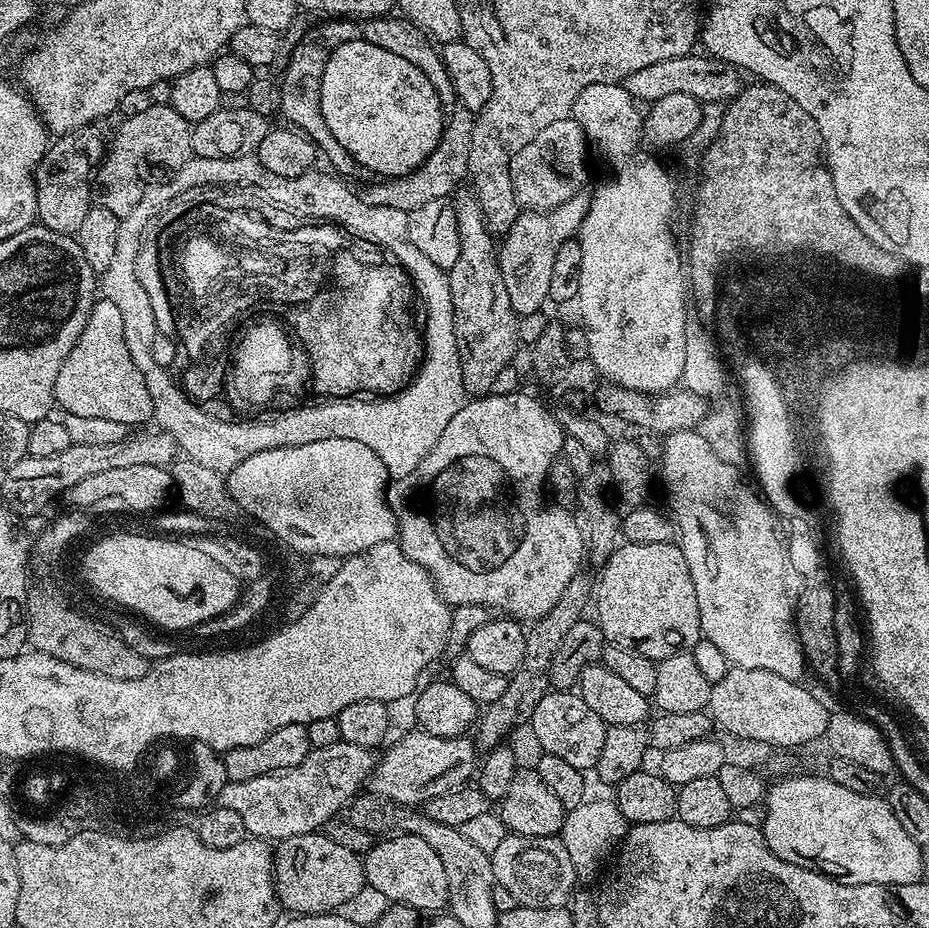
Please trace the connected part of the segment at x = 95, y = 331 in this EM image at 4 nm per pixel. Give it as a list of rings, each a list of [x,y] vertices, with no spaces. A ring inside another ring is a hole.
[[[100,298],[90,310],[90,318],[66,362],[62,362],[62,370],[58,370],[58,378],[54,386],[55,403],[70,414],[79,414],[81,418],[110,418],[110,422],[122,422],[129,426],[144,426],[152,420],[154,402],[150,402],[150,390],[146,390],[146,378],[142,378],[142,370],[134,366],[134,358],[130,358],[130,349],[126,346],[126,330],[122,330],[122,314],[114,302]]]

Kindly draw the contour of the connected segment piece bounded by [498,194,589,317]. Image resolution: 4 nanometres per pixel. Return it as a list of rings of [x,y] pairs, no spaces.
[[[577,194],[571,196],[566,202],[554,206],[548,212],[521,211],[514,226],[510,226],[510,230],[503,233],[502,243],[498,248],[502,282],[506,285],[506,295],[510,297],[510,306],[516,311],[517,317],[541,311],[545,307],[543,304],[549,303],[550,274],[554,267],[554,254],[558,254],[558,246],[562,246],[562,242],[573,239],[579,233],[582,222],[586,218],[588,202],[589,197],[587,195]]]

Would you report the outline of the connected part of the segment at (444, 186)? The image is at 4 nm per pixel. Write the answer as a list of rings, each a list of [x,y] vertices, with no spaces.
[[[441,146],[433,150],[430,158],[421,168],[406,176],[397,178],[368,178],[364,184],[365,189],[359,191],[362,202],[370,206],[390,206],[391,209],[402,210],[403,212],[413,212],[419,206],[426,206],[427,202],[432,202],[435,198],[451,197],[460,184],[465,183],[468,176],[468,163],[470,162],[470,150],[467,146],[460,148],[447,148]]]

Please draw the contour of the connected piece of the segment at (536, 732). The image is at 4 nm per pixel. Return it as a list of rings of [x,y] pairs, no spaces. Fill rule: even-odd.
[[[549,690],[534,708],[530,721],[532,736],[541,744],[544,752],[555,754],[570,766],[581,770],[595,769],[598,754],[602,754],[602,741],[606,739],[608,725],[586,702],[576,690]]]

